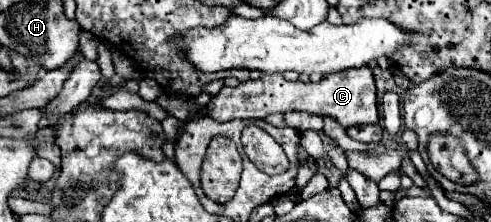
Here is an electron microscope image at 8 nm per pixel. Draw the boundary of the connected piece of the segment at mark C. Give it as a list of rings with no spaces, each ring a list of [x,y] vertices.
[[[369,67],[347,69],[343,73],[325,75],[319,83],[301,83],[285,81],[283,75],[263,75],[261,79],[241,81],[237,87],[223,87],[207,105],[207,113],[217,121],[231,119],[263,119],[269,113],[287,113],[287,111],[311,111],[317,115],[329,115],[343,129],[355,125],[377,123],[377,97],[375,81]]]

